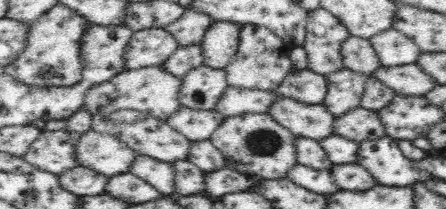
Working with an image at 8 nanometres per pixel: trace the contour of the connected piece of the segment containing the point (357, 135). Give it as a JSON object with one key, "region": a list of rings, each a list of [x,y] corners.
{"region":[[[360,106],[342,116],[336,116],[332,133],[355,142],[386,136],[377,113]]]}

